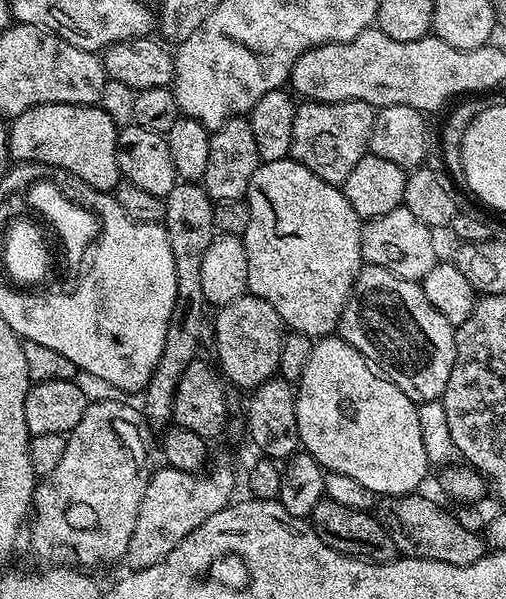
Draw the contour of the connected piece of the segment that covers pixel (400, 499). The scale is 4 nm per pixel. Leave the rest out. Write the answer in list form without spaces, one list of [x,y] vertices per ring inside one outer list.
[[[420,494],[388,496],[377,504],[377,519],[383,523],[389,538],[403,556],[425,558],[433,562],[449,562],[449,566],[469,566],[487,555],[489,548],[484,537],[457,524],[447,512],[442,512],[431,500]]]

